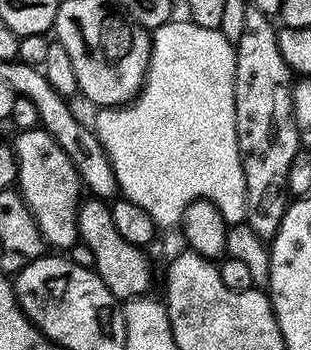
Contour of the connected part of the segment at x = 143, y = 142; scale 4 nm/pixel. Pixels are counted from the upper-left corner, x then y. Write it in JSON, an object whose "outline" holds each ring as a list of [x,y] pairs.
{"outline":[[[174,18],[168,24],[159,26],[152,33],[151,47],[149,49],[149,69],[145,75],[145,82],[141,86],[137,97],[129,103],[115,108],[101,108],[98,111],[95,131],[111,166],[115,170],[117,187],[120,195],[126,200],[135,202],[135,206],[143,206],[147,214],[157,223],[158,229],[175,229],[182,223],[184,212],[196,200],[210,200],[221,211],[222,217],[229,226],[242,223],[245,220],[245,195],[247,182],[243,178],[243,162],[239,150],[239,138],[235,130],[235,55],[231,54],[231,42],[216,28],[204,28],[193,23],[192,19]]]}

